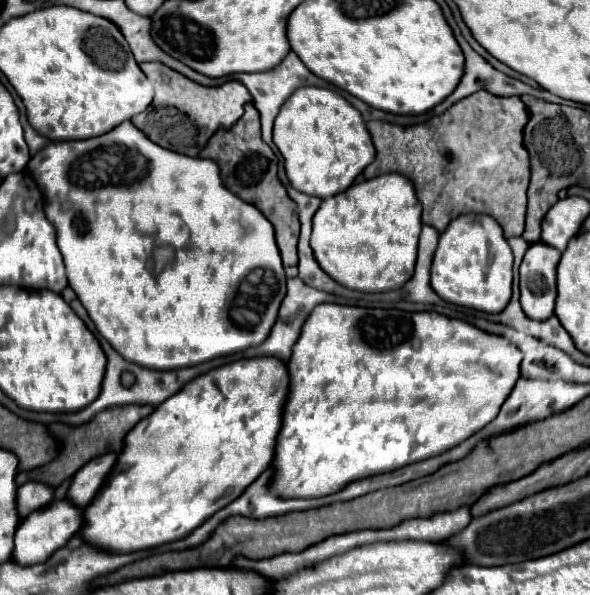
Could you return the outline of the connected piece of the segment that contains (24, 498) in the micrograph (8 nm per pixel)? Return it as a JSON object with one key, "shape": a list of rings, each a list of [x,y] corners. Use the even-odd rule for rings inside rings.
{"shape":[[[28,481],[26,485],[22,485],[18,489],[18,513],[20,517],[26,517],[30,515],[32,511],[48,505],[54,497],[54,487],[46,485],[44,489],[44,483],[38,483],[38,481]]]}

